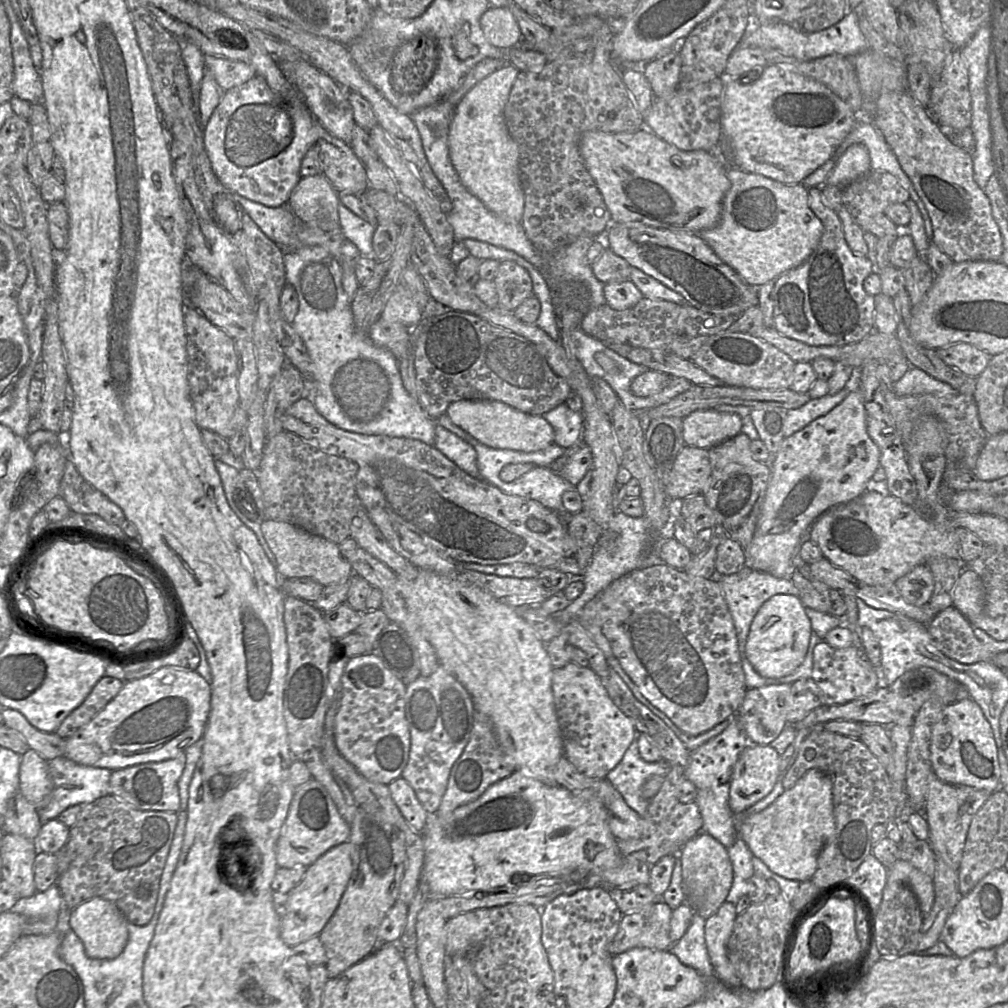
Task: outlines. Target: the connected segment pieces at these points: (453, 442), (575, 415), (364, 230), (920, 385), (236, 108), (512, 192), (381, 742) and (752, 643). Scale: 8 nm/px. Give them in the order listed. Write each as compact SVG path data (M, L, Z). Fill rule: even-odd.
M440 425L435 428L433 446L472 477L480 478L474 447Z
M564 402L542 415L552 426L554 443L567 449L574 445L583 433L583 414L573 411Z
M342 203L338 206L338 217L344 237L357 246L362 256L374 257L372 237L375 225L360 217Z
M910 366L907 372L893 383L892 390L898 396L931 393L937 396L955 396L959 391L950 384L932 377L920 368Z
M255 76L246 83L223 92L219 104L203 126L202 135L212 169L225 187L249 200L279 207L287 206L291 191L302 177L302 159L316 144L321 127L323 126L295 87L289 93L276 94L262 77Z
M505 64L474 85L455 108L448 135L448 147L452 164L461 182L493 213L509 223L521 222L525 196L519 177L519 146L511 136L504 117L505 105L519 70Z
M373 653L350 658L341 677L341 684L341 703L333 732L335 746L365 779L389 785L401 777L409 759L406 686Z
M776 594L766 600L756 613L749 629L745 654L761 676L778 679L793 673L802 664L811 634L811 621L800 598L792 594Z

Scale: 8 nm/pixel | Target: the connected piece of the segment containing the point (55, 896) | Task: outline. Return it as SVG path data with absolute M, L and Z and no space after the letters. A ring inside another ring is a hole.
M52 885L45 891L36 891L28 897L19 898L9 911L30 921L26 934L44 935L56 929L57 917L62 906L60 889Z

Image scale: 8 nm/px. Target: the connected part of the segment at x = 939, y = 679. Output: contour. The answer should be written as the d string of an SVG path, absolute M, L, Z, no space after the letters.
M922 666L905 672L893 683L878 687L869 694L844 704L821 704L809 712L802 720L794 724L796 730L823 727L828 721L851 720L865 724L880 724L887 731L895 724L912 727L914 717L921 706L931 698L938 698L947 705L963 698L963 687L959 682L933 668Z

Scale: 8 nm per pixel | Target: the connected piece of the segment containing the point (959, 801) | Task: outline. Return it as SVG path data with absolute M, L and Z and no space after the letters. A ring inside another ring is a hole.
M934 775L934 777L929 782L927 790L927 800L924 808L924 816L929 825L928 841L930 842L934 853L948 854L949 859L951 860L952 868L957 870L959 869L970 823L974 815L990 797L991 794L992 793L986 790L975 789L970 786L952 785L945 783L937 778L936 775Z

